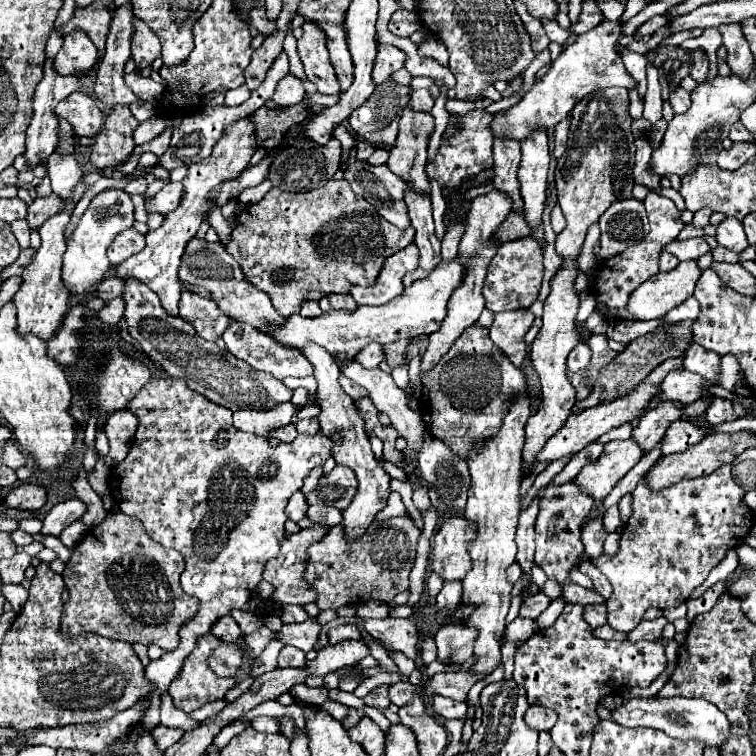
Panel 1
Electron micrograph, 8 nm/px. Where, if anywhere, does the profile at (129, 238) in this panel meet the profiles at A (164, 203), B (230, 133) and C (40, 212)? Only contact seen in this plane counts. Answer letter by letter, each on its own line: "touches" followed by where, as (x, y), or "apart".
A: apart
B: touches (134, 254)
C: apart

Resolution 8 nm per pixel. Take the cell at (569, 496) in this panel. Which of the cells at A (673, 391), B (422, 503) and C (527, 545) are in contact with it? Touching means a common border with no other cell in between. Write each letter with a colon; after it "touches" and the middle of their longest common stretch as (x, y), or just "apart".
A: apart
B: apart
C: touches (533, 530)

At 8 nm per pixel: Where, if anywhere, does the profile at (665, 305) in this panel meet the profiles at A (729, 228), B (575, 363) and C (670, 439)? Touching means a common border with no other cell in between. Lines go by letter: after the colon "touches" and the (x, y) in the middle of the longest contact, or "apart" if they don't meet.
A: apart
B: apart
C: apart

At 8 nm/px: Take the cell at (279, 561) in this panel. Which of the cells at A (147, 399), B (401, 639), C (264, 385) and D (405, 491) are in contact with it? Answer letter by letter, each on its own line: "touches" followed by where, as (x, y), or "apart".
A: touches (272, 557)
B: apart
C: apart
D: apart

